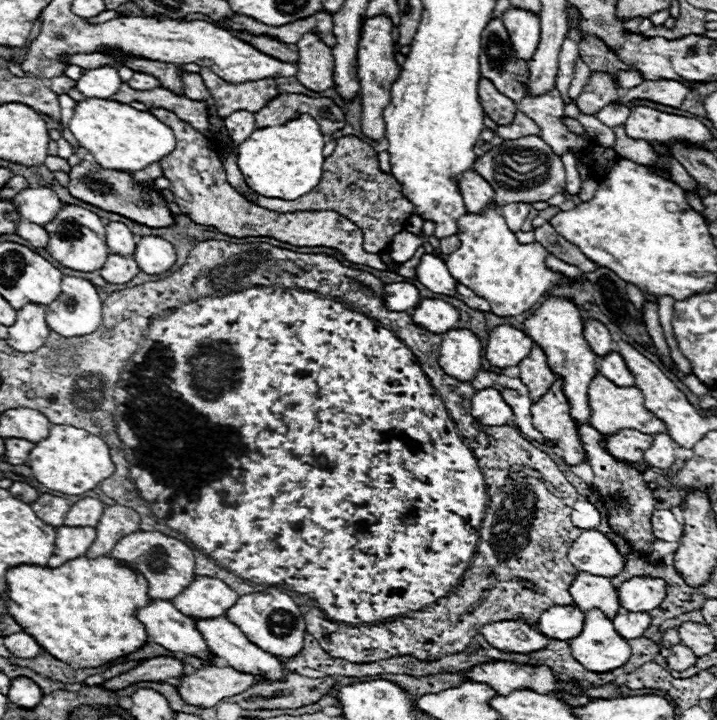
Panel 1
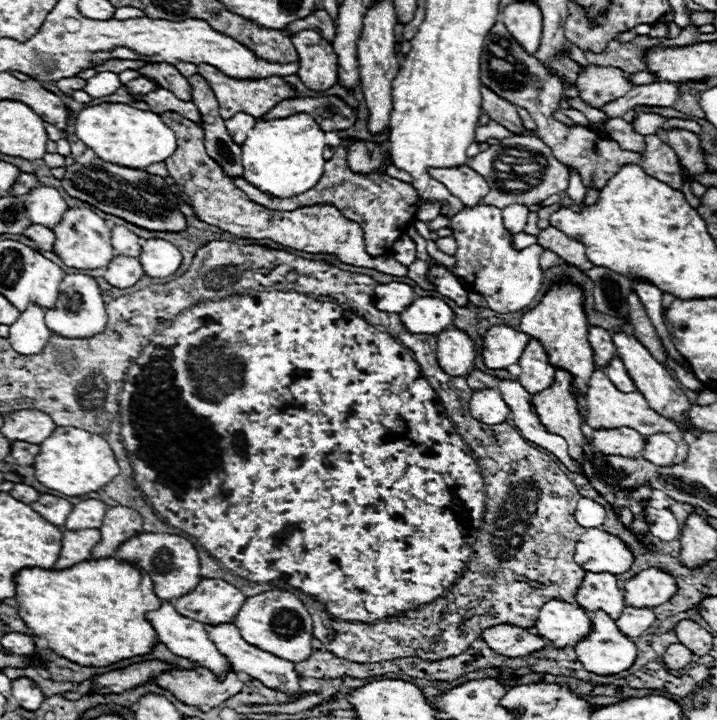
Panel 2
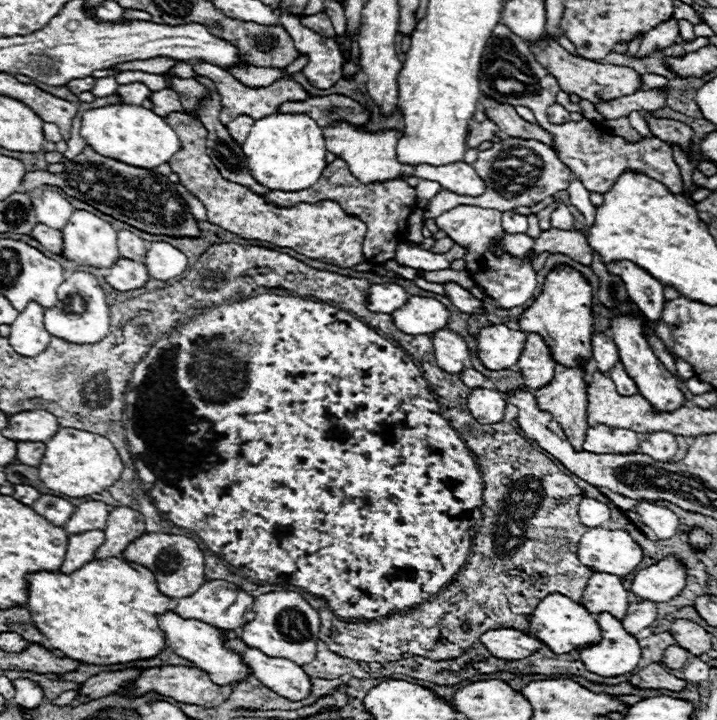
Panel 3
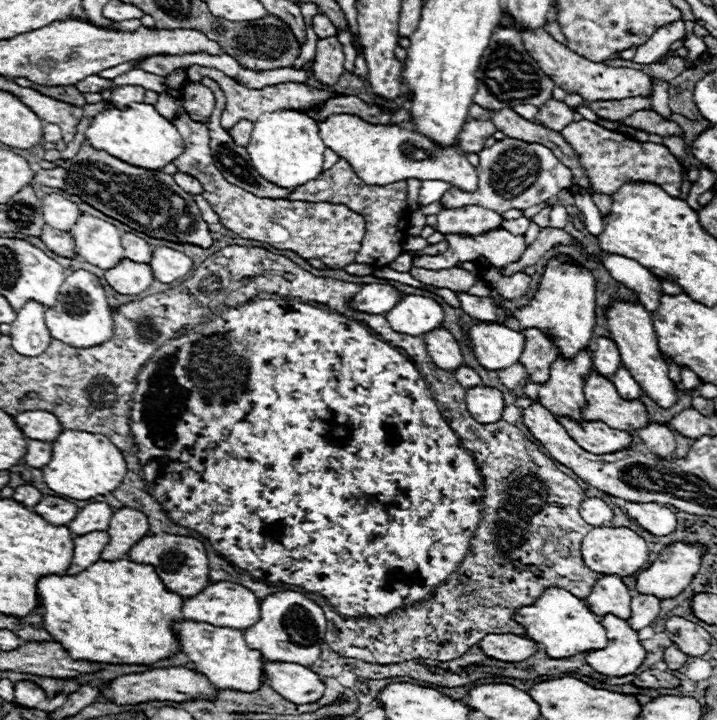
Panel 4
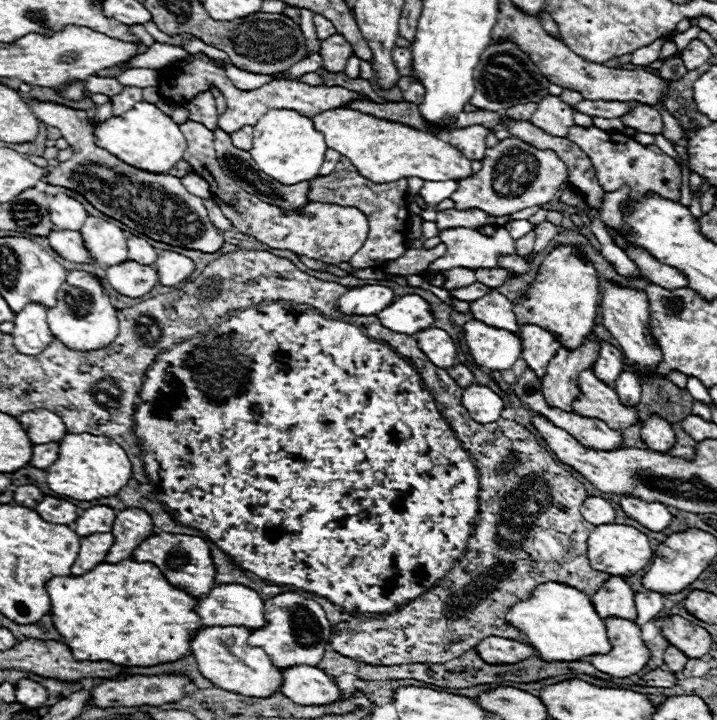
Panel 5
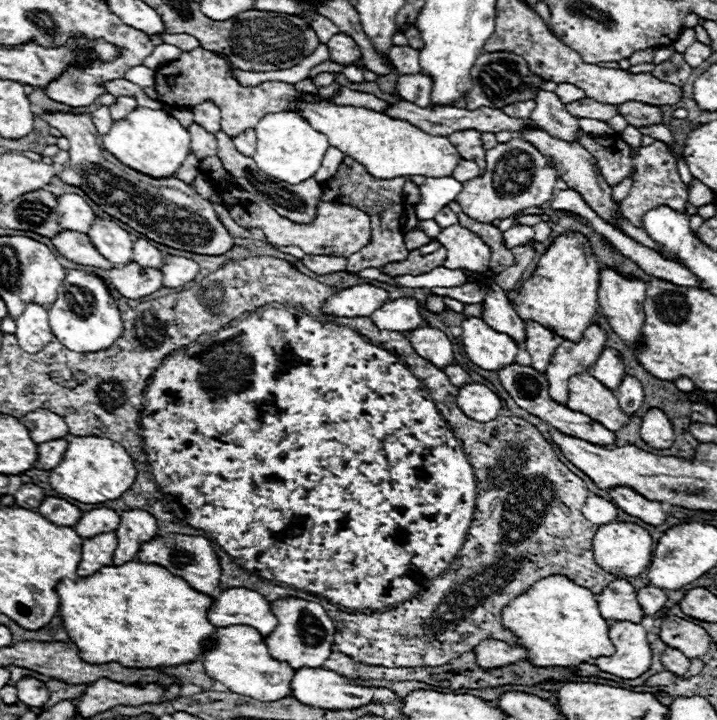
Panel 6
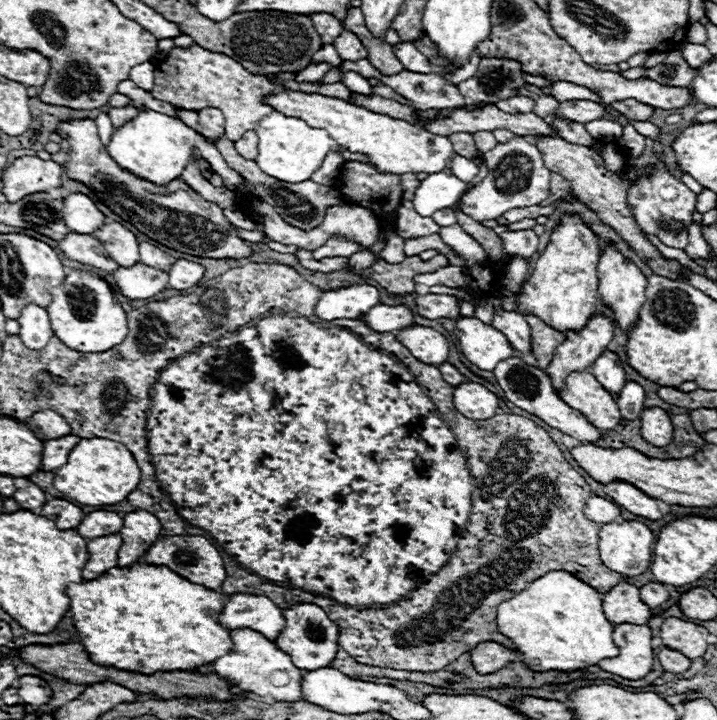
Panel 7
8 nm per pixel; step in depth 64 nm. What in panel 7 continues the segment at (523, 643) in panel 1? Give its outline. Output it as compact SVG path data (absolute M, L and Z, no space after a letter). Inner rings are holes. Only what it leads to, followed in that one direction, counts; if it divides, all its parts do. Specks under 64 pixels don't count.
M480 642L480 646L470 650L470 656L476 672L480 670L480 674L496 672L510 662L522 660L522 654L518 650L510 650L506 646L500 646L498 642Z

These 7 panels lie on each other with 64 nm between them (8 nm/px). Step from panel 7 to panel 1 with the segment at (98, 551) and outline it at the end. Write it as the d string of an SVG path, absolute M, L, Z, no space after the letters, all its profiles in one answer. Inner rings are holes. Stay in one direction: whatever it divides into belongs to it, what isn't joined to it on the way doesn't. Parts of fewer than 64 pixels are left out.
M72 526L56 528L56 554L52 554L48 566L56 568L66 560L84 556L94 538L96 538L94 528L72 528Z

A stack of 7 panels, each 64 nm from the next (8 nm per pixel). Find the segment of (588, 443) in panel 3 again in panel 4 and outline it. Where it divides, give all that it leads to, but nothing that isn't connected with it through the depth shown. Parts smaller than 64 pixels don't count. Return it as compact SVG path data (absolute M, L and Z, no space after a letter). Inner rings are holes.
M560 418L560 424L572 434L572 438L592 454L608 454L628 450L632 446L632 434L626 430L614 430L604 422L582 422L576 424L568 418Z

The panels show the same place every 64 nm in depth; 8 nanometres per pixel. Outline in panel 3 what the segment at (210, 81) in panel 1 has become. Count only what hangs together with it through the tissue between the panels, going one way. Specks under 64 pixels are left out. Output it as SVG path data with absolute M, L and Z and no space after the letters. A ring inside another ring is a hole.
M198 62L194 64L194 74L196 76L204 76L204 78L210 78L216 86L216 92L220 94L220 100L222 100L222 114L220 114L220 122L228 124L232 122L232 118L240 116L240 114L246 114L254 120L260 120L268 114L274 114L278 110L278 106L282 102L300 102L300 100L306 100L308 94L304 92L304 88L294 82L294 80L276 80L274 84L270 86L260 86L260 88L250 88L250 86L244 86L240 80L236 80L232 74L228 74L226 70L214 66L214 64L208 64L208 62Z

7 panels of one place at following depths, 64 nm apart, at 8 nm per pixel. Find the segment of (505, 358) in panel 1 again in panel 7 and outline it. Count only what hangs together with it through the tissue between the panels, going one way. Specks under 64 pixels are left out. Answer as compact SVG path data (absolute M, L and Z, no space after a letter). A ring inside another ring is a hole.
M462 318L456 328L460 330L460 350L480 370L492 372L498 362L514 356L514 348L506 336L478 318Z

